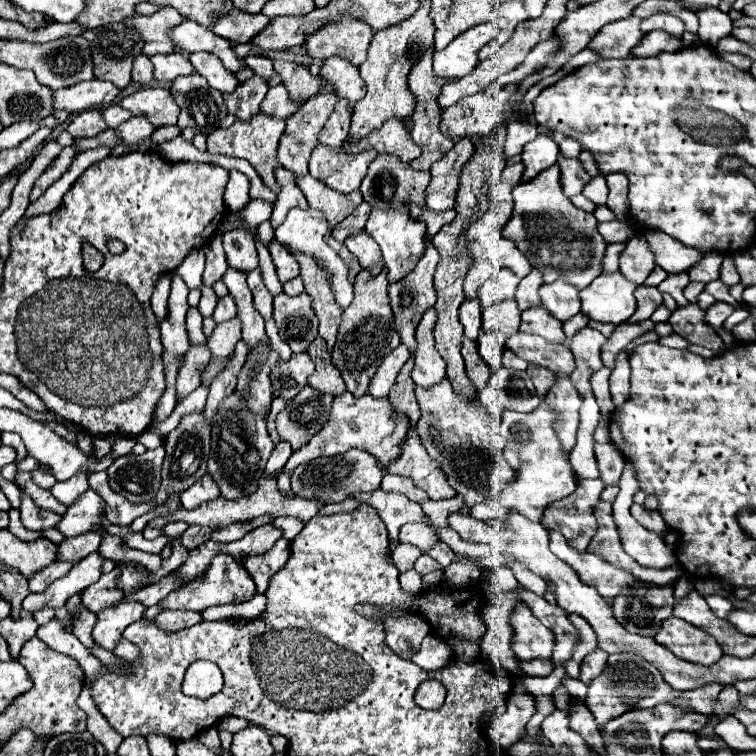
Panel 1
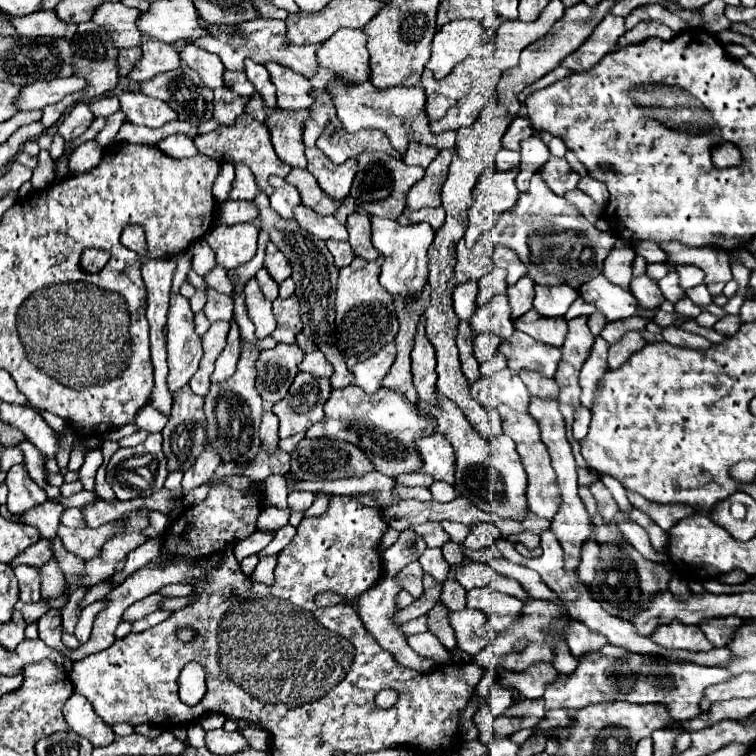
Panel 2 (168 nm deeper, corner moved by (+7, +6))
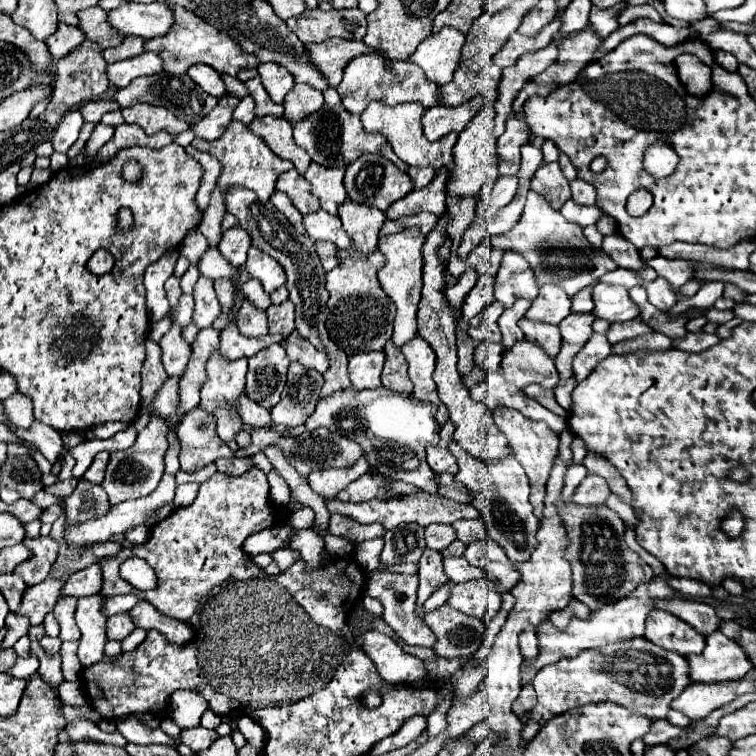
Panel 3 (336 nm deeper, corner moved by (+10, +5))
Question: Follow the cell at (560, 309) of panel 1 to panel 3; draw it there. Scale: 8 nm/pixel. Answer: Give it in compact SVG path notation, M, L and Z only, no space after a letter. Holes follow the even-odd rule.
M543 285L539 287L537 299L533 299L531 309L527 311L527 319L553 323L557 325L571 313L571 301L557 285Z

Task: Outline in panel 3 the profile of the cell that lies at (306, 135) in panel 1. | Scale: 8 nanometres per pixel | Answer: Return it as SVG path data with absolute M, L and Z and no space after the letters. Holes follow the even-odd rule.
M273 115L257 117L249 125L249 129L255 135L259 135L275 155L279 155L281 159L293 161L293 165L299 173L307 171L311 159L301 147L297 147L295 139L293 139L293 127L289 125L289 121L285 117L273 117Z

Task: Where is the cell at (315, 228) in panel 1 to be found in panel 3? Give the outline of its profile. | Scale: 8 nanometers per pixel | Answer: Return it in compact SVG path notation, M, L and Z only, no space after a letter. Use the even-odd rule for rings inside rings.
M323 209L305 215L303 225L313 241L331 241L339 249L347 249L351 245L351 239L341 227L341 219L337 215L329 215Z

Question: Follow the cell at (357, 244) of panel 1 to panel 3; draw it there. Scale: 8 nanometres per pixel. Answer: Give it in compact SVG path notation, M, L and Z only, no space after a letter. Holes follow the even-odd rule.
M345 201L339 207L339 217L355 249L359 249L361 253L371 253L377 249L377 235L381 225L385 223L383 211L353 201Z

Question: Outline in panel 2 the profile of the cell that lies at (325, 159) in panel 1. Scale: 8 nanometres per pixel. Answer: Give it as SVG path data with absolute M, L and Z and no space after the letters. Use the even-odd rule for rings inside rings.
M316 146L306 150L308 158L308 172L318 180L320 188L336 200L342 200L350 194L350 186L356 174L356 158L346 160L344 164L336 166L330 158L326 158Z

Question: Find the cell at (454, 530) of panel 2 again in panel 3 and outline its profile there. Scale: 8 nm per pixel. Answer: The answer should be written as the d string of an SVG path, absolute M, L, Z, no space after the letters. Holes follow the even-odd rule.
M475 519L475 521L455 521L453 523L453 529L457 533L457 539L461 543L471 543L471 541L479 541L483 537L487 537L487 531L485 531L485 525L481 523L481 519Z

